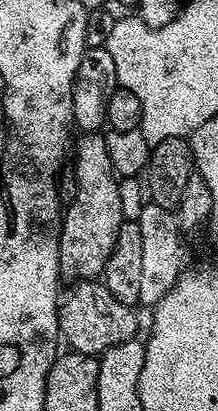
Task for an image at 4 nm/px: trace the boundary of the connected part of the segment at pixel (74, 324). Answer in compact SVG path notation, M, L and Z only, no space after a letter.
M80 280L76 282L74 287L67 295L62 298L59 307L59 329L64 342L66 341L72 346L70 347L76 354L99 356L114 345L124 344L138 336L139 321L135 315L136 310L127 305L123 305L111 293L107 286L98 280Z

